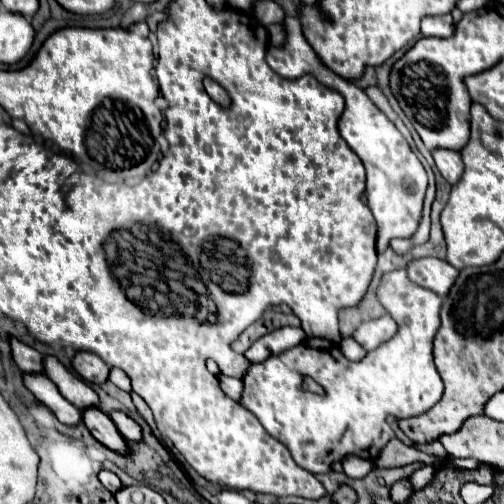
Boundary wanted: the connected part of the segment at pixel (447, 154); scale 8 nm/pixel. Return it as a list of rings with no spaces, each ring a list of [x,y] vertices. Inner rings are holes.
[[[434,150],[432,158],[434,158],[436,168],[440,170],[442,178],[448,180],[448,184],[454,186],[462,178],[464,164],[462,164],[460,152],[454,152],[454,150]]]

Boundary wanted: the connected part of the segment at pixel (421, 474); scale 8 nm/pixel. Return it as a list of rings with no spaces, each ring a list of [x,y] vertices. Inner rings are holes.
[[[423,465],[412,476],[408,476],[408,482],[412,484],[412,490],[418,492],[418,490],[422,490],[424,486],[428,486],[434,480],[434,474],[436,474],[436,468],[430,465]]]

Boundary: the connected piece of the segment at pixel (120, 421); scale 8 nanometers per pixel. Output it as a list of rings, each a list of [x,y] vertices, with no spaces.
[[[112,412],[112,422],[120,430],[120,434],[130,442],[142,442],[142,428],[124,412]]]

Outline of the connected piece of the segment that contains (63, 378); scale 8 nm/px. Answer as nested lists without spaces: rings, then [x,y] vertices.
[[[46,356],[44,360],[46,368],[48,368],[48,378],[58,386],[60,394],[64,394],[68,398],[68,402],[72,402],[78,410],[86,410],[86,408],[100,408],[100,398],[98,394],[78,376],[74,376],[72,372],[68,372],[56,358]]]

